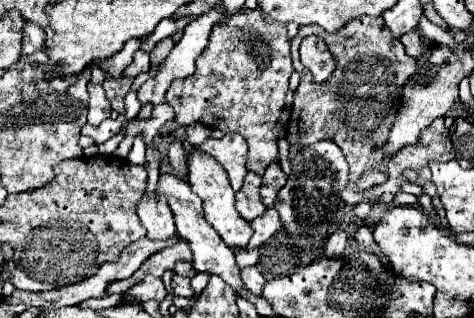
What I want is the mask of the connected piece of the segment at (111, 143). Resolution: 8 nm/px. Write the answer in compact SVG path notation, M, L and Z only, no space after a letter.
M126 124L122 126L121 131L114 135L108 142L105 142L104 144L97 145L98 148L98 154L104 154L105 156L112 155L113 151L118 147L118 144L120 143L120 140L124 138L126 131Z

